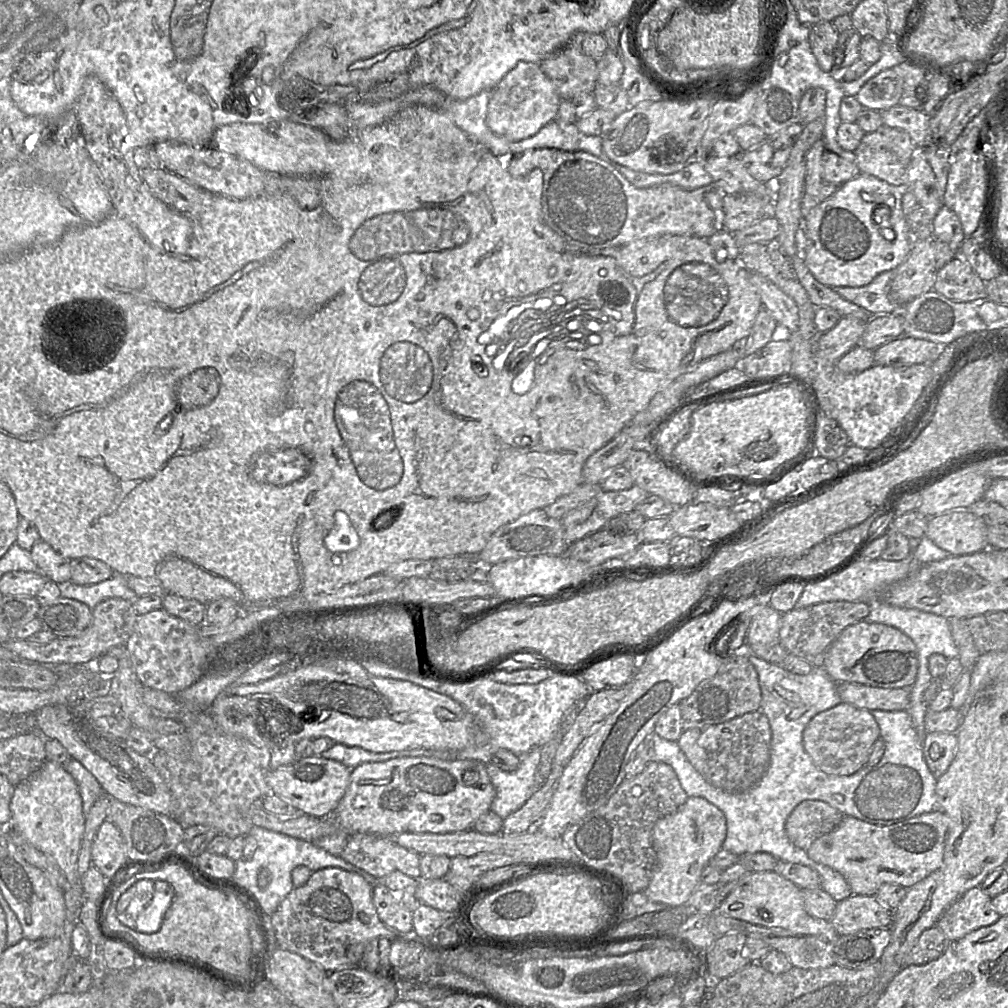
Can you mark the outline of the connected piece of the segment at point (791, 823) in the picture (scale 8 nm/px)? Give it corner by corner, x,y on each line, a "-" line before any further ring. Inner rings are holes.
805,800
788,816
785,832
797,847
807,851
811,844
833,831
843,820
843,815
821,800

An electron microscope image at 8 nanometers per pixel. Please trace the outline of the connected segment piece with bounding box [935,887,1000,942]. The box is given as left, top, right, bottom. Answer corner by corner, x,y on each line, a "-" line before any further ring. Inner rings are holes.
974,887
960,896
936,923
950,941
958,940
981,927
995,923
1000,915
993,909
992,898
980,887

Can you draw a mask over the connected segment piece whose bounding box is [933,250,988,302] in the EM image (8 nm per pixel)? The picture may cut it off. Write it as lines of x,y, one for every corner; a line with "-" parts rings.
959,250
936,272
933,290
953,301
988,299
986,282
975,273
970,264
959,254

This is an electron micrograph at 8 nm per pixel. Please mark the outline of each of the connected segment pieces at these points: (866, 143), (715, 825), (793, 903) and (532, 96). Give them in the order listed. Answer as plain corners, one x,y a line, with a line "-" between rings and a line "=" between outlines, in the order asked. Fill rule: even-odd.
882,125
876,131
864,134
854,151
855,163
860,173
866,173
891,185
905,188
908,164
917,151
918,147
906,131
=
688,797
674,813
659,819
652,831
656,865
647,888
642,891
651,902
671,907
683,905
701,883
700,876
710,859
722,848
726,838
725,815
701,797
=
774,871
748,872
714,912
767,928
784,929
796,926
801,918
808,915
802,889
=
521,61
491,89
486,122
496,134
519,141
536,134
556,118
561,98
540,65

